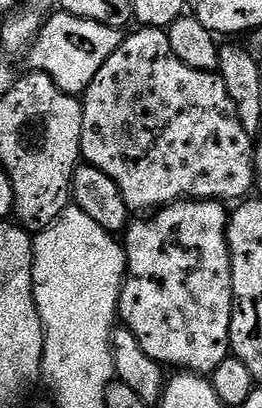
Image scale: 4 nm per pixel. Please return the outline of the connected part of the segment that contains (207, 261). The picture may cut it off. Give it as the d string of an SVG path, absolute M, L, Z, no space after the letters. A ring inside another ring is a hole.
M183 199L180 203L170 203L166 207L157 208L149 217L138 217L129 224L124 232L124 246L126 249L126 282L122 284L122 292L118 298L118 319L121 326L128 328L140 341L140 349L148 353L156 362L170 369L181 369L186 373L193 373L203 377L213 376L214 370L225 359L231 358L230 326L234 316L234 286L232 285L232 261L226 240L226 224L228 211L217 199Z

